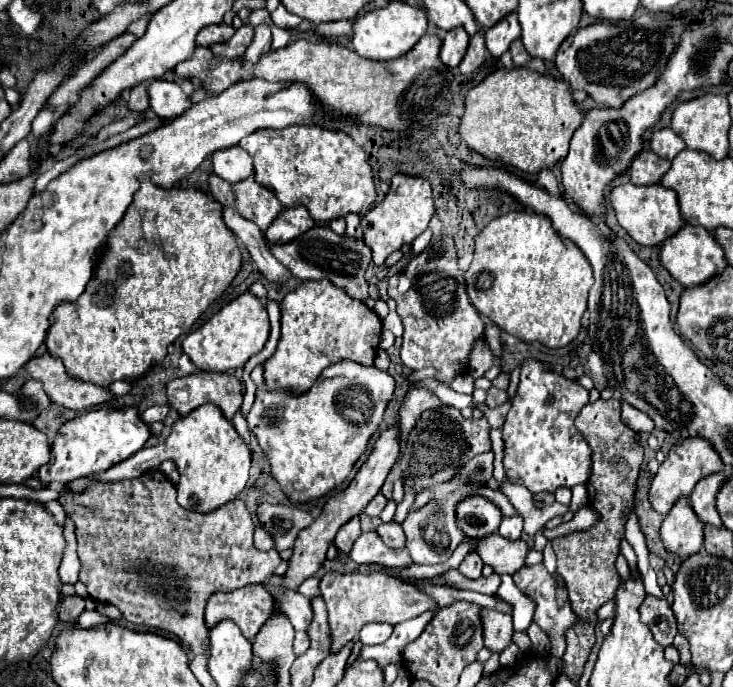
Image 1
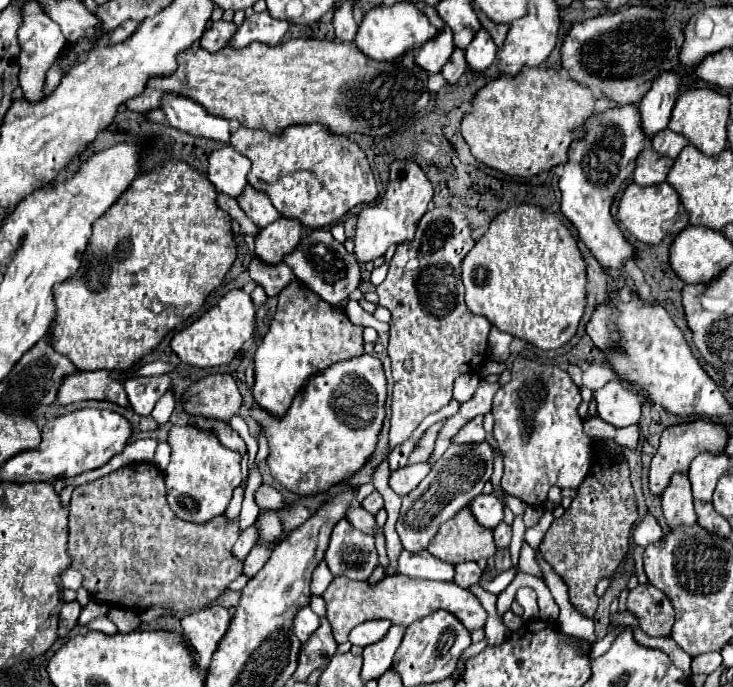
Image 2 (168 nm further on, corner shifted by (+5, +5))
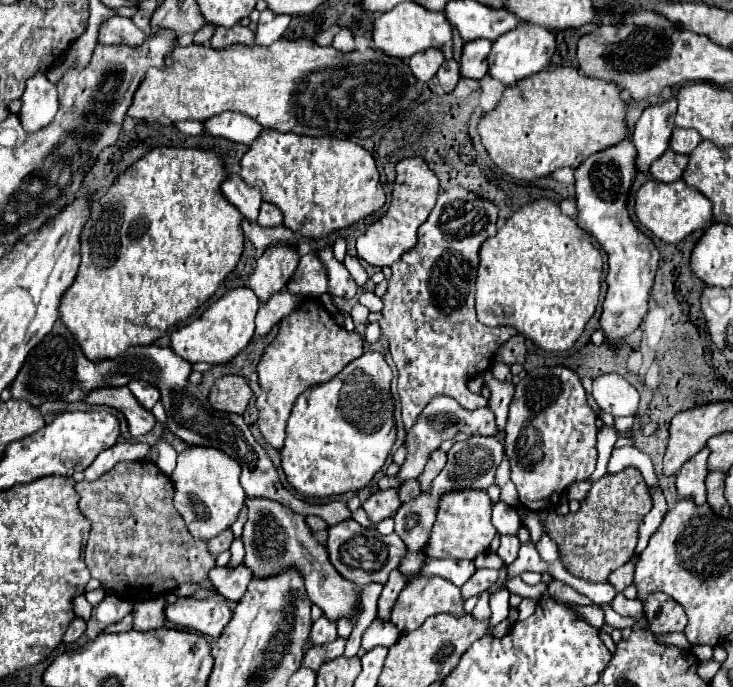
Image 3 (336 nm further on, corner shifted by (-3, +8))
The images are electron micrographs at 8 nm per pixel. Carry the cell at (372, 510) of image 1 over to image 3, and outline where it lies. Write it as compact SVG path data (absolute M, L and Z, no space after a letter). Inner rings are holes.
M389 488L389 490L373 492L363 504L363 510L369 516L371 524L379 524L381 520L393 516L399 510L399 506L401 506L401 500L399 500L397 490Z

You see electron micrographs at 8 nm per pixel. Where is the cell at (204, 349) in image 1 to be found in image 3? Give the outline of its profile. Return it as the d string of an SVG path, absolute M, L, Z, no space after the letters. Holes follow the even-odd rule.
M251 288L227 290L217 302L213 302L197 320L175 330L171 334L171 350L183 360L225 364L235 358L251 340L255 332L255 314L259 310L259 300Z

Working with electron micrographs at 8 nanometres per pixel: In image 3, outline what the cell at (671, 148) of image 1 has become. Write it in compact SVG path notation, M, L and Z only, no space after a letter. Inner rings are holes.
M675 128L673 136L671 136L671 144L669 148L677 154L691 154L691 150L701 142L703 138L699 136L697 130L683 130L683 128Z

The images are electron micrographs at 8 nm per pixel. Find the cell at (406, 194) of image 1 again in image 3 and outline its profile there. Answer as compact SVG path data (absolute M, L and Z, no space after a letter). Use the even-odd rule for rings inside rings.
M405 158L395 166L395 170L397 178L389 210L377 222L373 222L361 238L357 238L357 256L379 268L395 264L407 250L417 244L417 228L427 220L439 194L439 180L423 158Z

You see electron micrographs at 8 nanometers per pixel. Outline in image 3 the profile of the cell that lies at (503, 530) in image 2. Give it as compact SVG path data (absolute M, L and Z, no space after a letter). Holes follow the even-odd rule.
M501 536L501 546L497 550L497 554L501 556L501 560L505 564L511 564L515 558L517 558L517 552L519 552L519 540L517 536Z

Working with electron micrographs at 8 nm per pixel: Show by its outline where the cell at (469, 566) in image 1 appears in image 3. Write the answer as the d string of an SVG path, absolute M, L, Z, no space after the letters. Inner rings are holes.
M487 568L477 570L477 572L471 576L471 580L467 580L467 584L461 586L461 596L463 596L463 600L469 600L471 596L479 596L481 592L487 592L487 590L497 582L497 578L499 578L497 570L487 570Z

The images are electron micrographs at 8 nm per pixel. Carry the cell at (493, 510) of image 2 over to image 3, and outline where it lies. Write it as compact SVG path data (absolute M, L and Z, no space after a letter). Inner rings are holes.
M497 502L493 506L493 526L499 534L517 534L521 528L521 518L515 508L507 506L505 502Z

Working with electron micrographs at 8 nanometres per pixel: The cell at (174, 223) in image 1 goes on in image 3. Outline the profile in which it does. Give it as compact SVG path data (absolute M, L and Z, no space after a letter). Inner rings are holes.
M159 146L129 166L103 198L91 200L91 214L79 238L79 272L59 306L63 324L71 330L87 360L101 362L123 354L131 346L155 342L177 322L191 318L237 266L243 252L243 216L221 192L221 182L227 176L215 150Z

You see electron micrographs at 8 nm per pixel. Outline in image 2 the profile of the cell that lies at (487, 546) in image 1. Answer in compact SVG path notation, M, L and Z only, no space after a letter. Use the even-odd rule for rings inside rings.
M467 507L439 527L439 533L435 535L427 551L451 565L489 559L497 555L491 531L481 527Z

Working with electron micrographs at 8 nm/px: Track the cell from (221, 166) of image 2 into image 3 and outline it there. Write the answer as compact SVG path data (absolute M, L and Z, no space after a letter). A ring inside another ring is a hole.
M229 174L229 178L223 182L221 190L223 190L225 198L243 214L245 220L249 220L251 224L257 222L261 196L255 188L245 184L239 174Z

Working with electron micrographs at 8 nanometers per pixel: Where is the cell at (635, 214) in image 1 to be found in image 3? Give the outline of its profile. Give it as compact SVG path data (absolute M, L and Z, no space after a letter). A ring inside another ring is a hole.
M649 180L637 190L637 204L635 204L637 220L653 232L663 242L677 244L685 240L695 230L701 230L705 222L713 220L712 203L695 188L687 188L681 180L665 184Z

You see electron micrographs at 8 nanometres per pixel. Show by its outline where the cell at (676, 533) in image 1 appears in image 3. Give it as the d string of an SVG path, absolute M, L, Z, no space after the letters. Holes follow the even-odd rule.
M707 448L683 464L677 474L677 492L681 498L691 498L695 504L705 504L705 476L707 476Z

